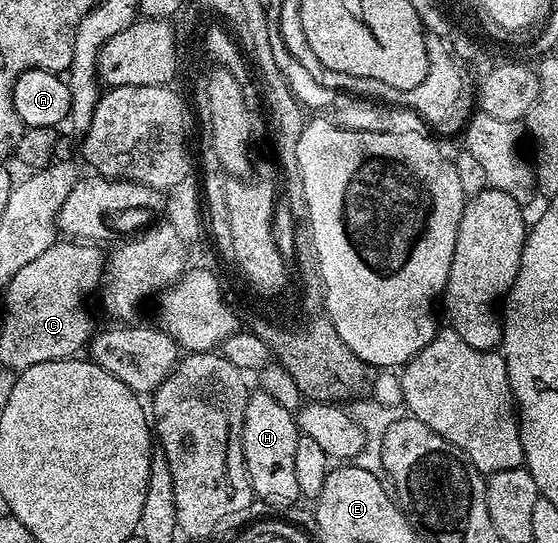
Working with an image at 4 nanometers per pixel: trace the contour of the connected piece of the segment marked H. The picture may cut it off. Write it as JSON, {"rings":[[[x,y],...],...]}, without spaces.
{"rings":[[[259,391],[248,394],[242,423],[242,451],[253,494],[272,505],[288,505],[301,500],[298,479],[294,475],[294,450],[302,436],[296,428],[293,410],[282,407],[278,399]]]}

